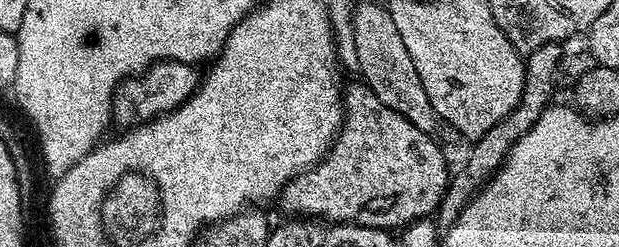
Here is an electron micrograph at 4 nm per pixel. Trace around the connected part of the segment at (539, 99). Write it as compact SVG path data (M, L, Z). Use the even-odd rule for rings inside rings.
M548 43L539 49L535 49L525 59L525 80L523 81L523 93L519 97L519 105L516 109L501 120L487 133L483 133L480 139L472 144L473 152L469 155L469 160L465 163L465 168L461 172L454 174L449 180L449 188L445 191L445 196L441 199L441 206L435 212L435 219L442 228L449 228L459 217L459 213L469 203L470 199L485 186L486 182L493 178L493 174L498 167L505 162L510 149L539 121L539 117L554 102L553 91L555 92L555 69L557 62L561 59L563 47L561 43Z

